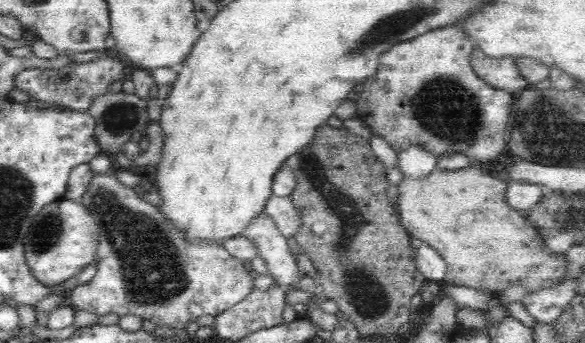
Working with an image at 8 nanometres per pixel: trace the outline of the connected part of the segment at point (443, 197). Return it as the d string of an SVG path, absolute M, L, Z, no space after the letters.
M472 165L467 169L459 169L459 171L442 171L436 168L429 177L425 179L403 179L399 186L399 200L395 204L396 209L400 217L400 224L406 228L406 232L410 237L420 239L422 243L430 245L435 251L440 253L440 256L444 259L446 264L446 275L443 281L448 285L453 286L467 286L475 290L487 290L487 292L500 293L513 287L514 285L524 287L528 294L537 293L538 291L556 286L563 280L567 280L567 256L566 252L555 253L551 251L545 243L544 237L538 232L538 229L526 218L523 213L515 210L513 207L507 204L507 189L508 184L506 180L495 179L495 177L489 177L485 173L479 171L481 166Z

